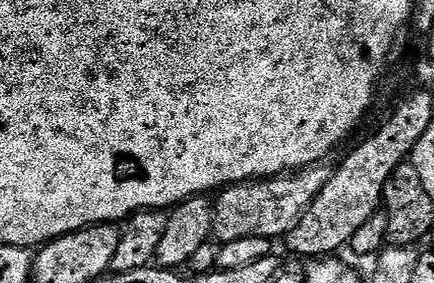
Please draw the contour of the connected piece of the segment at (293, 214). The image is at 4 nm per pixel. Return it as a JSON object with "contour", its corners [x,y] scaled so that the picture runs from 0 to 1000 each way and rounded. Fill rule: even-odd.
{"contour":[[[753,576],[717,583],[707,597],[684,597],[668,618],[611,625],[583,640],[553,640],[546,654],[525,654],[493,700],[491,721],[491,837],[498,855],[512,859],[537,845],[574,845],[576,837],[620,837],[627,845],[659,841],[661,827],[684,802],[694,760],[730,703],[730,689],[758,647],[767,608],[765,587]]]}

